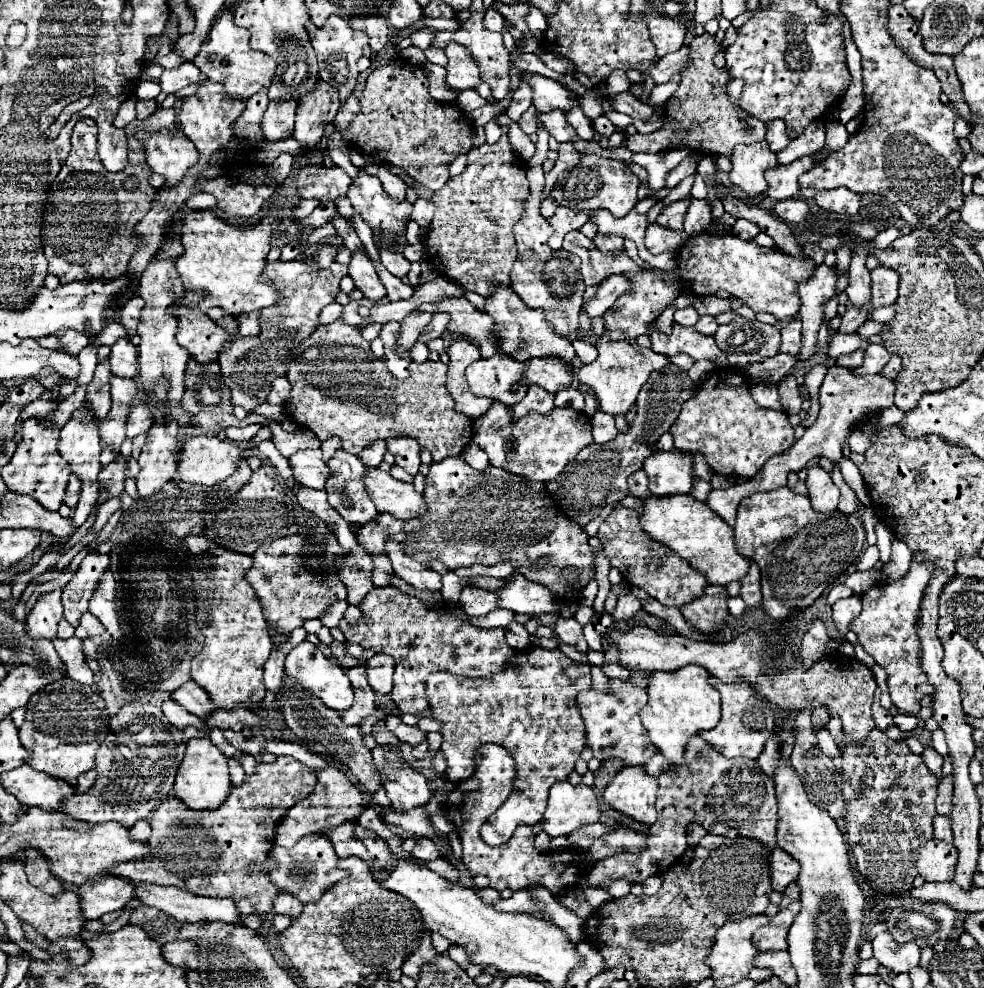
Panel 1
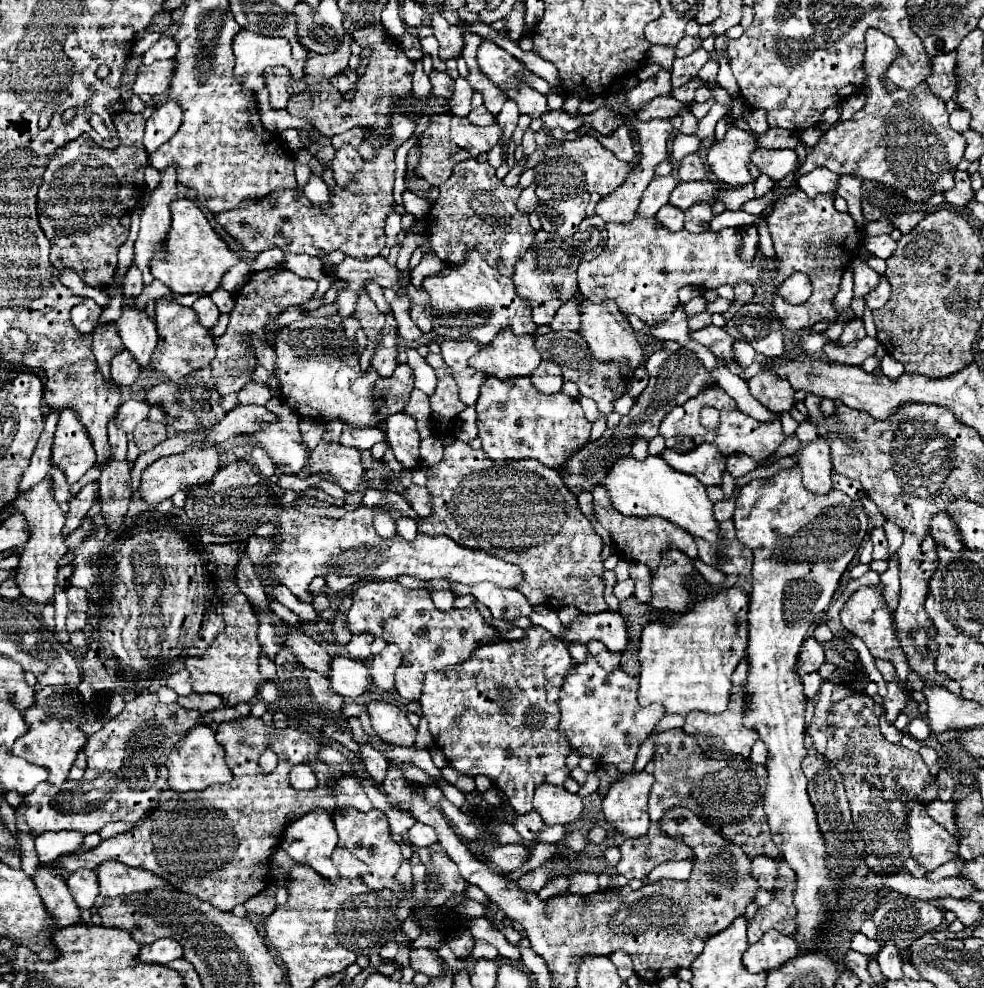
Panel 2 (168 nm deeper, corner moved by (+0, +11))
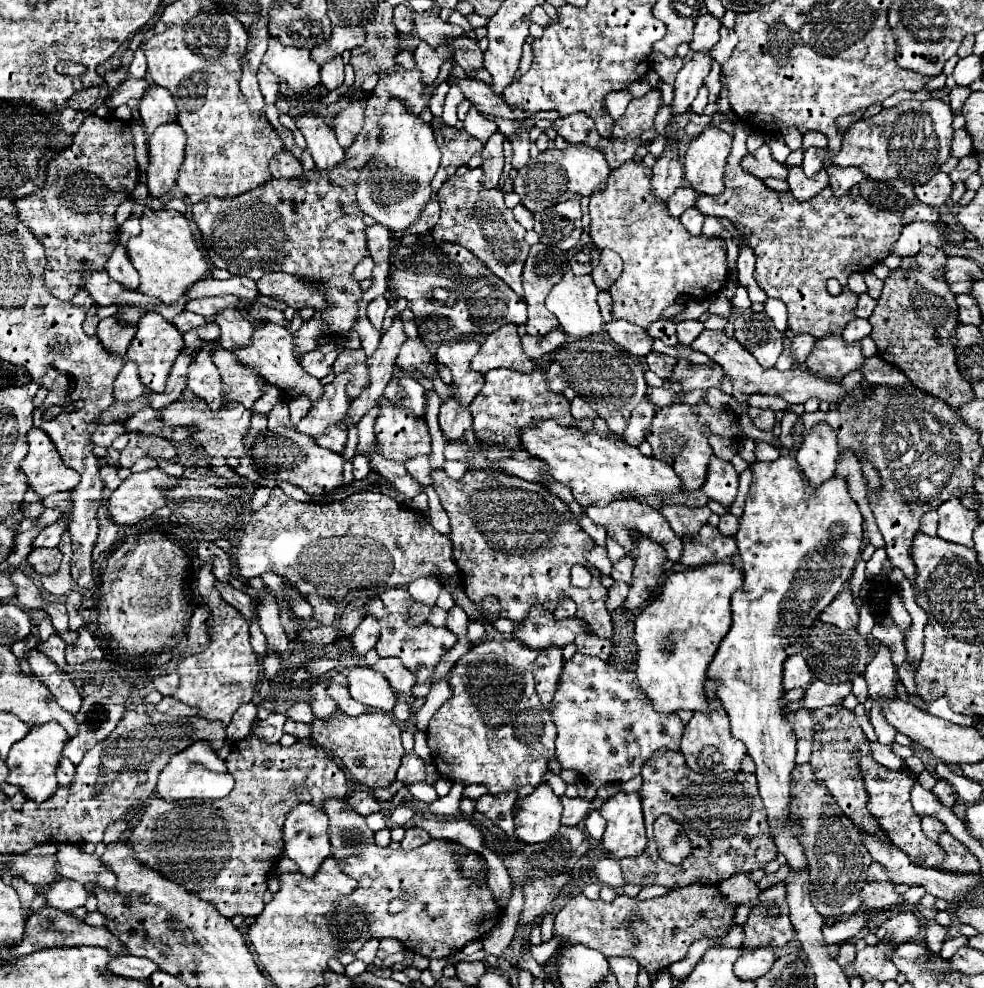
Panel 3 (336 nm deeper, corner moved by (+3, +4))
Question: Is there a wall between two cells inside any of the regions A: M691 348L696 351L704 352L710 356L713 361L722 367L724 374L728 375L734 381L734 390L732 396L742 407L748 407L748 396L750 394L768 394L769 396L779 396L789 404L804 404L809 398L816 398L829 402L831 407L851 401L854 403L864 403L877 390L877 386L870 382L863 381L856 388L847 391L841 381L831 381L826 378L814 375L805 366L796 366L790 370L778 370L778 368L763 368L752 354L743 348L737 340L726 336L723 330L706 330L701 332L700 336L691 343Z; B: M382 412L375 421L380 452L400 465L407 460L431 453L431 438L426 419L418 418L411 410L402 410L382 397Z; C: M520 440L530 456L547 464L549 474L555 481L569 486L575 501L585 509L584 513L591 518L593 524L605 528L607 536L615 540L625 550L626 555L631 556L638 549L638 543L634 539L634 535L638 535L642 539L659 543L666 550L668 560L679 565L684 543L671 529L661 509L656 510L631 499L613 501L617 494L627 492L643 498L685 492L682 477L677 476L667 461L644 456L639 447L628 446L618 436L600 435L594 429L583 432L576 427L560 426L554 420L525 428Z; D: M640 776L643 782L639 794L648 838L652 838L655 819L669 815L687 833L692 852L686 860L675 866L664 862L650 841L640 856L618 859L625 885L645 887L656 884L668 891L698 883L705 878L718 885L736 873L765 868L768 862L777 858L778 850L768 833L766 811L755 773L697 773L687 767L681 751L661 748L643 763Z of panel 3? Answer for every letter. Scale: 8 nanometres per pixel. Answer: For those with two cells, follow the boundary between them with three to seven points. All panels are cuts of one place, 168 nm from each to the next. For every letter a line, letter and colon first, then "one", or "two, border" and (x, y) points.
A: one
B: one
C: two, border (614, 502), (609, 502), (602, 506), (591, 504), (583, 508)
D: one

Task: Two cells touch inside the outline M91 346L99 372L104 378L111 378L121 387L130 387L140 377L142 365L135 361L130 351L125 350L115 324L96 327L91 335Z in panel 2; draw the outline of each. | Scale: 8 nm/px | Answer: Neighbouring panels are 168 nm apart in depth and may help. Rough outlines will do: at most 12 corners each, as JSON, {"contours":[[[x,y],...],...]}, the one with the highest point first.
{"contours":[[[116,323],[96,327],[91,349],[99,372],[111,376],[112,358],[125,350]],[[122,350],[112,358],[110,378],[130,387],[142,365]]]}

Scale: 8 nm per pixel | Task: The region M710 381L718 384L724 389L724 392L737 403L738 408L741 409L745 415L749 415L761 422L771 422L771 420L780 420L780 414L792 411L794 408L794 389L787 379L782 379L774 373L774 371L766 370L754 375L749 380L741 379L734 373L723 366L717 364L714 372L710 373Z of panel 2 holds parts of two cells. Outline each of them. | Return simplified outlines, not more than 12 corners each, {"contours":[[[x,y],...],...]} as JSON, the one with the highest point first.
{"contours":[[[717,364],[718,384],[745,415],[761,422],[780,420],[750,393],[747,380]],[[766,370],[747,380],[751,395],[780,415],[794,408],[787,379]]]}

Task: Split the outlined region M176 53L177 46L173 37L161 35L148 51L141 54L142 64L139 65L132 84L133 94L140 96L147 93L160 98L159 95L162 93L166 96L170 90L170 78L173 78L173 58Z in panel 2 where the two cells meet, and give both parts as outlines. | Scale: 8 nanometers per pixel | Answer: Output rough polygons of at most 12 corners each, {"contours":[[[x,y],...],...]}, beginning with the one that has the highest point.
{"contours":[[[161,35],[141,54],[142,64],[173,59],[177,53],[173,37]],[[175,61],[138,67],[132,92],[160,98],[170,90]]]}

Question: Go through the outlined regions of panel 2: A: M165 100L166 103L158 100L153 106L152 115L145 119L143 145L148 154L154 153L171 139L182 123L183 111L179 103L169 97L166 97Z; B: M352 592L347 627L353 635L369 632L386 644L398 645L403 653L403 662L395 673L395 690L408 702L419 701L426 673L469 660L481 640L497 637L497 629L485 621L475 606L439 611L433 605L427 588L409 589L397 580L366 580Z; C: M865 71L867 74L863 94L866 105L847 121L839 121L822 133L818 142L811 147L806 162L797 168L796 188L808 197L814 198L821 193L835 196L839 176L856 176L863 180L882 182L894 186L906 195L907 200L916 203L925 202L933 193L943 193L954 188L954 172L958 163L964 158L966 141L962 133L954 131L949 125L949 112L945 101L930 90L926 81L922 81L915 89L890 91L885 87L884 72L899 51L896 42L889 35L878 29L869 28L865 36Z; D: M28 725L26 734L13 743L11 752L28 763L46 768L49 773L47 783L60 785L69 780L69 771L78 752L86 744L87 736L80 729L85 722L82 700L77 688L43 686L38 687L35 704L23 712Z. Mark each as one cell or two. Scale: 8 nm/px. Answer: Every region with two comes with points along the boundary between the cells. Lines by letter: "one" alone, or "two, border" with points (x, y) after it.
A: one
B: one
C: two, border (797, 176), (809, 172), (816, 167), (827, 168), (838, 176)
D: one

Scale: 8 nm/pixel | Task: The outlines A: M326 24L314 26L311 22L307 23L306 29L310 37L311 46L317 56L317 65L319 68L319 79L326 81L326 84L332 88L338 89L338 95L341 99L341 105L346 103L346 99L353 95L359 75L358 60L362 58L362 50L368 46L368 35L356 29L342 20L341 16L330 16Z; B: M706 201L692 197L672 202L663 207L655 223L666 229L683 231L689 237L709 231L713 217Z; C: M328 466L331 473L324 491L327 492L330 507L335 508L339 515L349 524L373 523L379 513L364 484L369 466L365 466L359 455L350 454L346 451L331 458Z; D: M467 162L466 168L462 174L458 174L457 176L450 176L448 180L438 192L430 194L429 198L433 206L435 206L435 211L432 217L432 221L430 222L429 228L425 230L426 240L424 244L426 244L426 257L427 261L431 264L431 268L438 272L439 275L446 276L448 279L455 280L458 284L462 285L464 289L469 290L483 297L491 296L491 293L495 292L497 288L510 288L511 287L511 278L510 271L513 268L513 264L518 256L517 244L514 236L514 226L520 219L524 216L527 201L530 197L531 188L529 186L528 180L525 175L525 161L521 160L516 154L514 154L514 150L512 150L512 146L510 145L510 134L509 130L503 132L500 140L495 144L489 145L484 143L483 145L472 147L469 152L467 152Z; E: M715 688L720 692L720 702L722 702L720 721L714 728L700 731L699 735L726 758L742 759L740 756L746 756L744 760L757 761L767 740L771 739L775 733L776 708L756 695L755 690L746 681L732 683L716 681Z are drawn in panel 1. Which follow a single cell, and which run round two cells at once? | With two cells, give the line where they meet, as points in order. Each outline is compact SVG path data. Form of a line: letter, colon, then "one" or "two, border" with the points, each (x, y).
A: one
B: two, border (690, 198), (683, 215), (683, 230)
C: one
D: one
E: one

